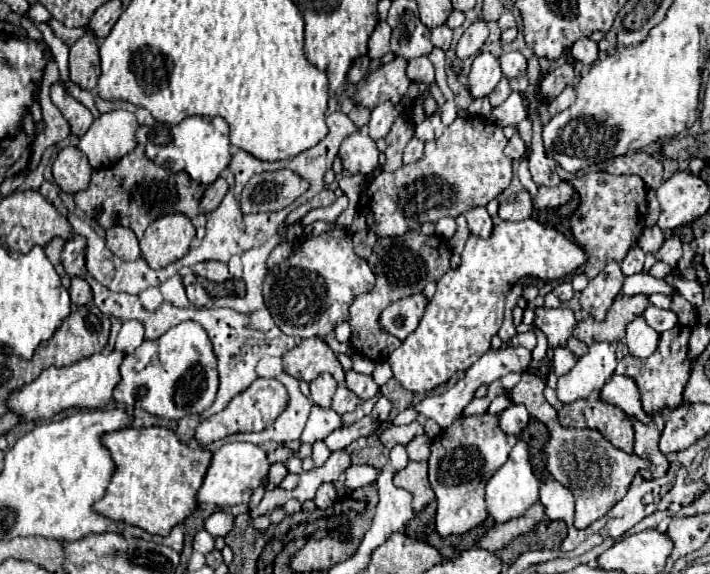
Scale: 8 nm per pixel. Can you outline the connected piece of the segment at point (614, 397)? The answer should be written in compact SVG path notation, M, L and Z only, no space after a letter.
M614 373L614 377L610 377L604 383L604 387L600 389L600 399L608 401L610 405L620 407L628 417L634 417L634 419L638 419L642 423L652 421L652 417L644 413L644 409L640 405L638 387L630 377Z

